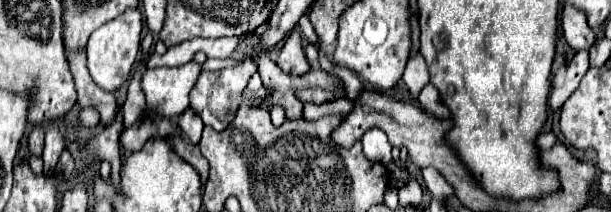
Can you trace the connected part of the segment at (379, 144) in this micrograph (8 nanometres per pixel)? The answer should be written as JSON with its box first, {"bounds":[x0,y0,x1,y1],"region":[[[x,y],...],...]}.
{"bounds":[364,128,392,164],"region":[[[370,128],[366,134],[366,144],[364,144],[364,154],[368,160],[374,160],[374,162],[382,162],[382,164],[388,164],[392,160],[390,156],[390,142],[386,138],[386,134],[380,130],[380,128]]]}

